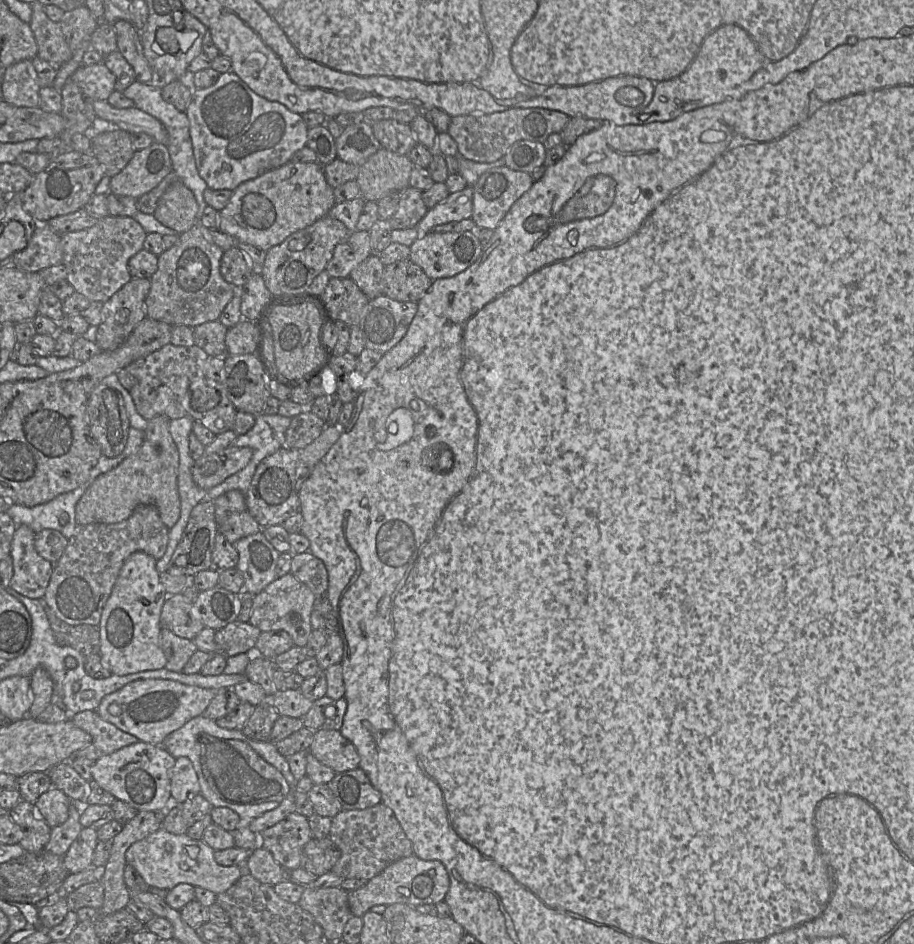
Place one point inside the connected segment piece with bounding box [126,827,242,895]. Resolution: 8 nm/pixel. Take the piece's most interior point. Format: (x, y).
(164, 860)

